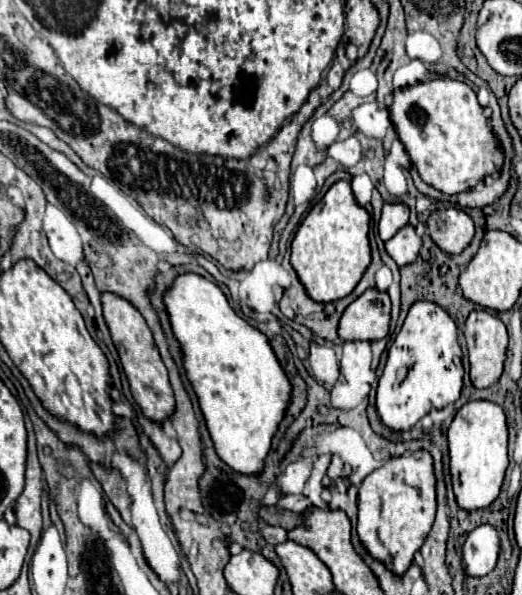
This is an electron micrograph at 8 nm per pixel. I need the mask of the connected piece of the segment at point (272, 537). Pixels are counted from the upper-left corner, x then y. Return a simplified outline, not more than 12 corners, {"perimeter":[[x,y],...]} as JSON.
{"perimeter":[[265,526],[263,538],[273,546],[287,542],[287,530]]}

